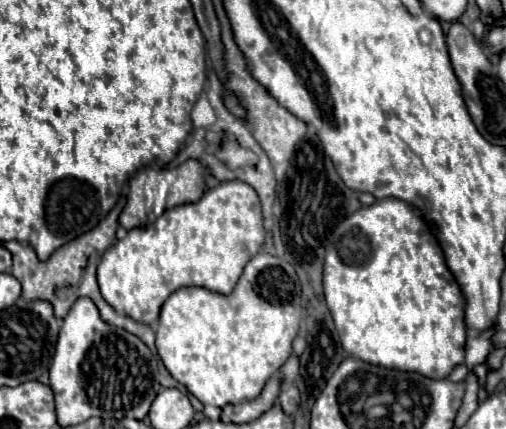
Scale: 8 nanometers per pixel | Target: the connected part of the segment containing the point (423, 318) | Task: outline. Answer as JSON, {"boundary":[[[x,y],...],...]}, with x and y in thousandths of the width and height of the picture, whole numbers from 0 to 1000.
{"boundary":[[[785,462],[749,466],[749,471],[741,471],[725,485],[706,490],[702,499],[686,503],[674,522],[666,522],[666,531],[654,545],[650,573],[646,573],[646,597],[642,597],[638,620],[638,678],[646,713],[650,713],[654,737],[658,737],[658,751],[662,751],[662,765],[666,765],[670,788],[674,788],[674,807],[686,825],[694,825],[709,839],[721,839],[729,848],[745,848],[745,853],[757,853],[757,858],[785,858],[785,862],[796,862],[796,867],[824,867],[824,872],[844,876],[844,881],[883,881],[903,848],[915,848],[919,788],[923,788],[923,774],[919,774],[919,695],[911,685],[911,671],[907,671],[899,643],[887,634],[879,601],[875,601],[875,587],[872,587],[872,573],[864,569],[848,527],[832,508],[832,499],[816,480],[800,476],[796,466],[785,466]]]}

